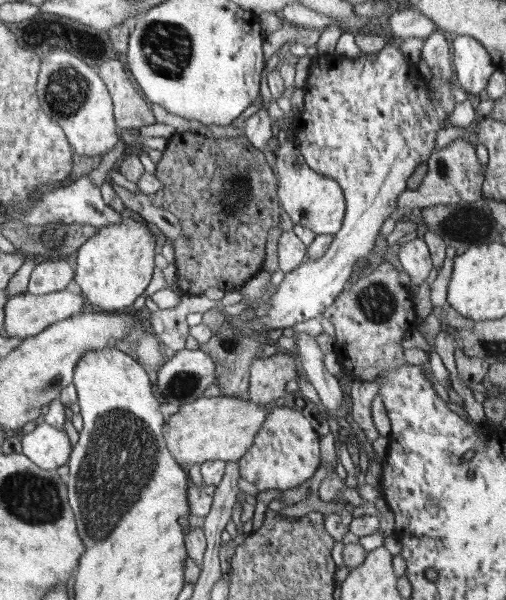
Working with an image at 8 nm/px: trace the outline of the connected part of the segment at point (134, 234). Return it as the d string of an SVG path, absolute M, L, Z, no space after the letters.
M125 218L119 225L107 225L83 243L77 252L74 280L79 284L87 303L101 311L114 313L135 304L153 275L155 234L140 218Z

